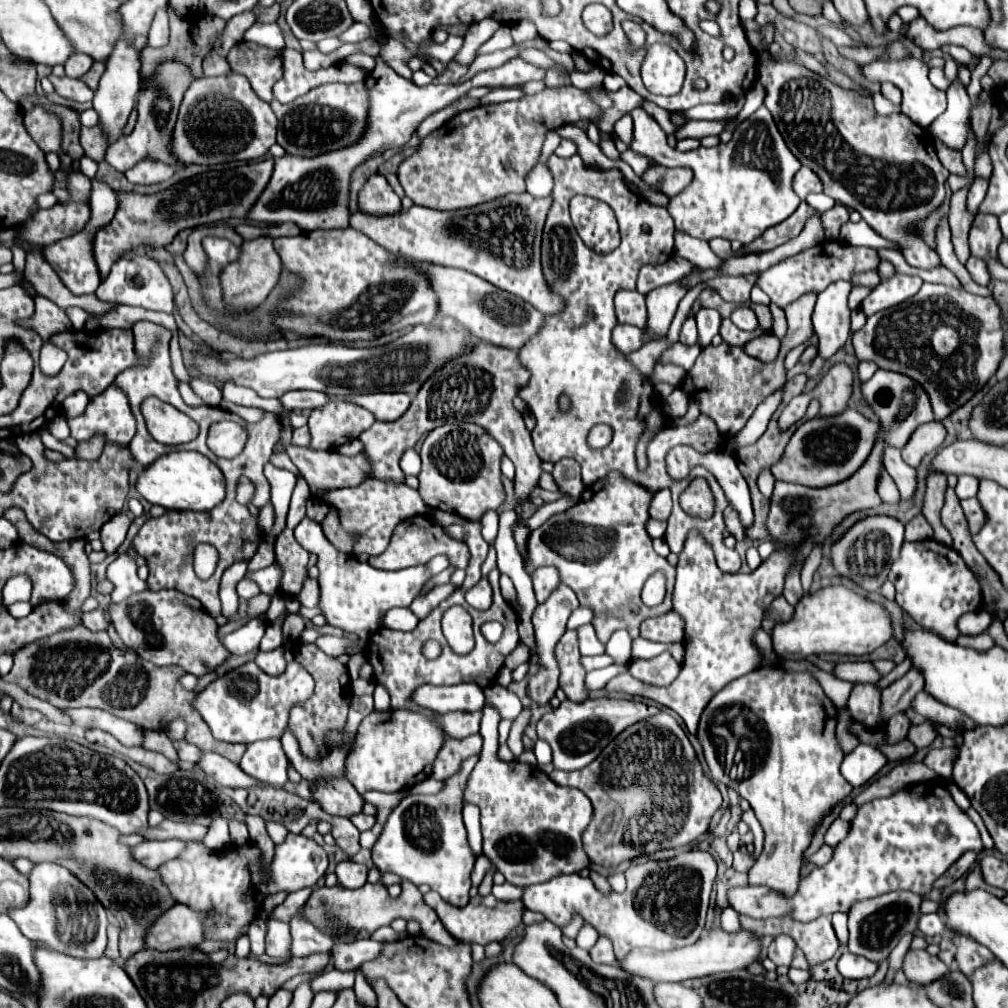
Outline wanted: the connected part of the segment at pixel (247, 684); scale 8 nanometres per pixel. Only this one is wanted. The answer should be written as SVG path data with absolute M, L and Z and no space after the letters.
M293 660L279 678L271 678L259 670L255 662L249 662L223 678L217 678L209 688L205 688L197 700L195 708L209 724L213 736L223 742L243 742L251 744L263 738L279 738L289 720L289 710L295 702L301 702L301 694L311 696L313 680L311 676Z

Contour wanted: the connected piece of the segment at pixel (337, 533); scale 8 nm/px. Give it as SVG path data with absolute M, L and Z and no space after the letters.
M329 506L329 514L325 516L325 520L321 522L321 528L323 528L323 534L325 538L339 550L339 552L345 552L345 554L351 554L351 538L343 532L343 528L339 526L339 516L333 509L333 506Z

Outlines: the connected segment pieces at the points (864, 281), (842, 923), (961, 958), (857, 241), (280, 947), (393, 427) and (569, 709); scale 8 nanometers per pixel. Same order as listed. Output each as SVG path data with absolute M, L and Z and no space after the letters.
M877 270L857 272L857 274L853 274L853 278L851 278L851 284L853 286L875 288L875 286L879 286L879 282L881 282L881 278L879 278L879 272L877 272Z
M841 912L833 914L833 928L835 928L835 934L839 938L839 944L845 946L847 938L849 938L849 934L847 934L847 916L841 914Z
M951 932L951 940L955 944L955 968L965 976L969 976L977 966L993 960L993 954L973 938Z
M847 222L841 230L839 240L849 246L869 246L869 248L883 248L885 244L885 238L875 234L871 226L867 226L865 222L857 222L857 224Z
M269 920L267 922L267 954L277 958L289 958L287 954L289 944L291 944L289 926L279 920Z
M477 342L471 354L449 362L447 366L443 366L441 372L433 374L423 384L403 418L395 422L375 422L359 436L359 440L363 442L363 454L371 462L369 478L405 484L405 474L399 468L399 460L403 452L413 448L423 434L447 422L475 422L499 440L505 456L511 458L511 462L515 464L515 492L523 500L537 486L537 480L541 476L541 460L533 450L531 434L525 428L523 416L513 406L513 398L519 394L521 388L529 384L529 378L531 372L521 364L515 350Z
M593 698L583 704L575 704L571 700L561 702L561 706L555 712L545 714L537 722L537 734L539 738L547 740L553 748L553 764L557 770L579 770L585 768L593 758L601 754L601 750L617 738L625 728L631 724L637 724L641 720L647 720L661 710L657 706L647 706L643 702L633 700L613 700L613 698Z

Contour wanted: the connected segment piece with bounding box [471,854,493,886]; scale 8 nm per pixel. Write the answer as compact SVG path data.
M481 854L481 856L477 858L477 862L475 862L475 868L473 868L473 874L471 874L473 886L479 886L479 882L481 882L481 880L483 880L483 876L487 874L487 870L491 870L491 868L493 868L491 860L489 860L485 854Z

